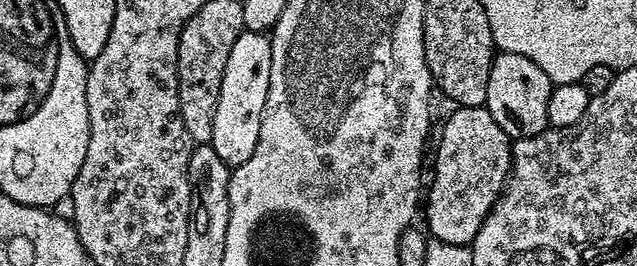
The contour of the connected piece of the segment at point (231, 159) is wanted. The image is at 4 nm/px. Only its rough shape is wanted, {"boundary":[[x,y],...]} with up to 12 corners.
{"boundary":[[272,40],[234,41],[214,109],[212,148],[250,161],[270,89]]}

